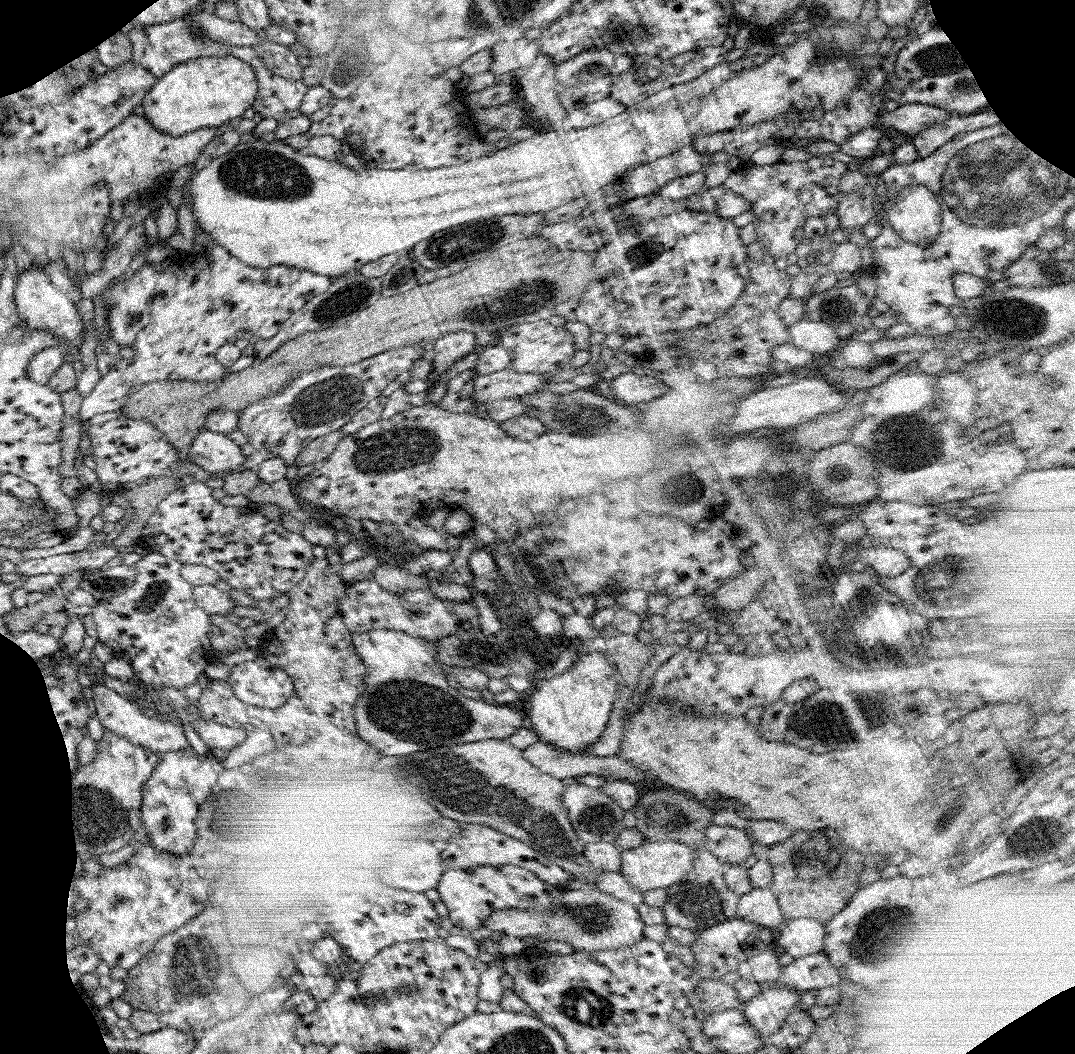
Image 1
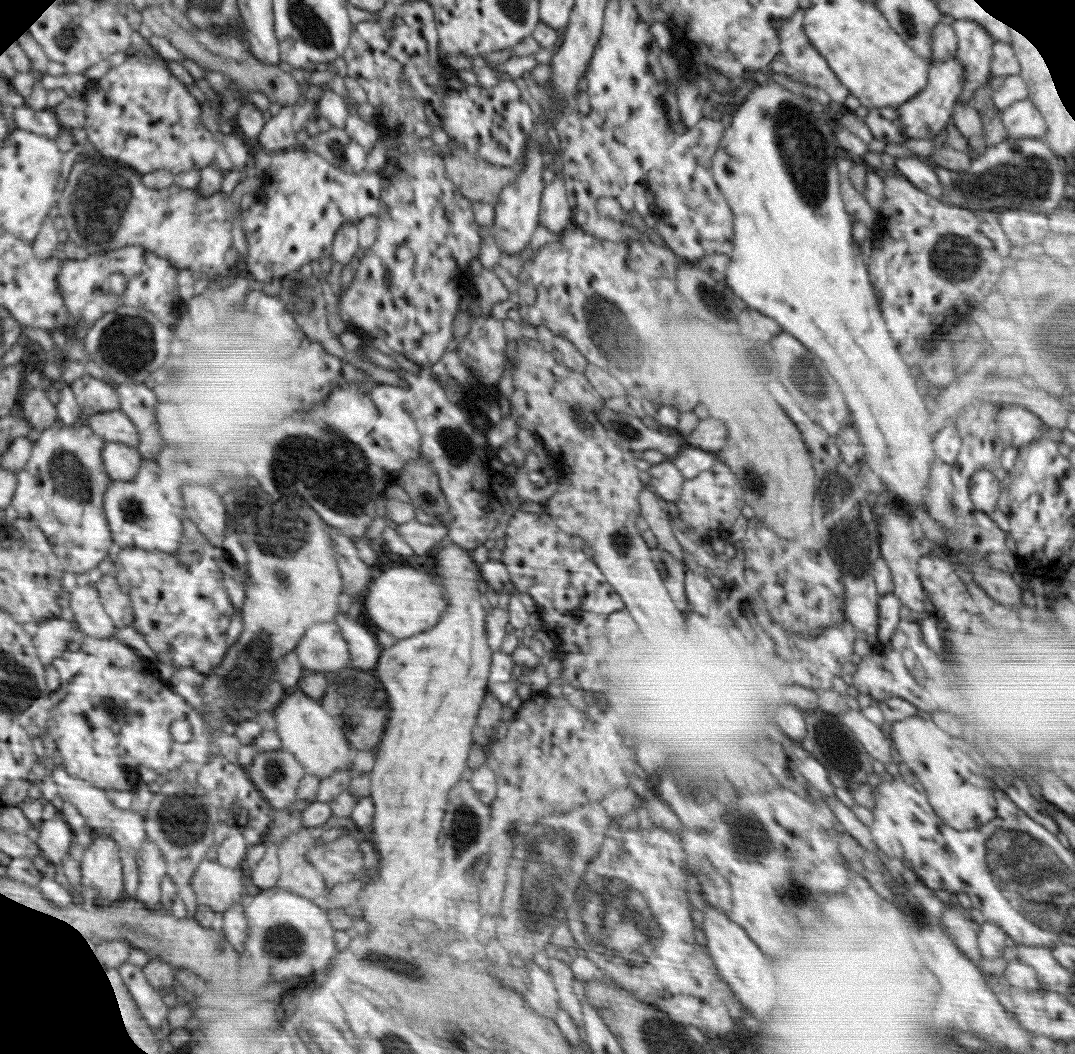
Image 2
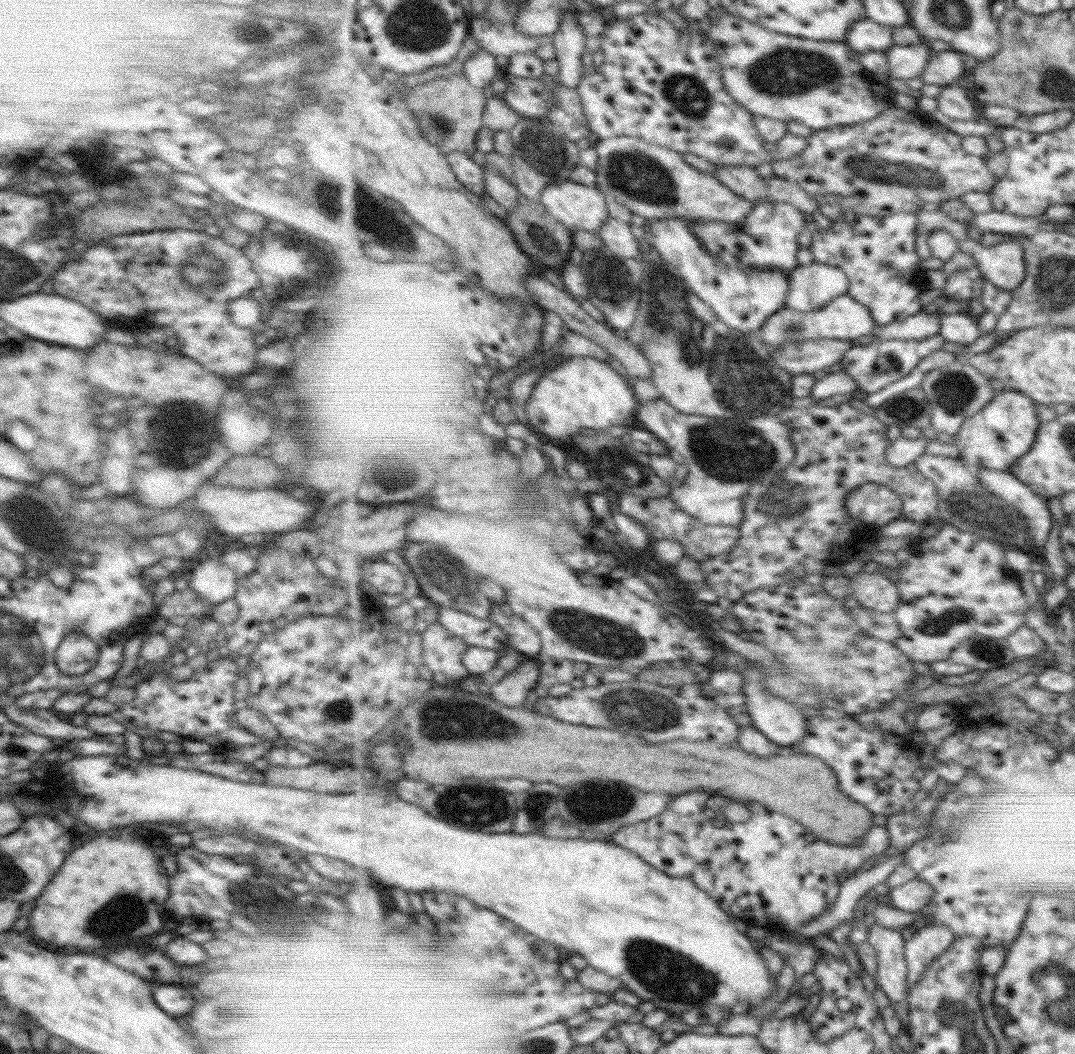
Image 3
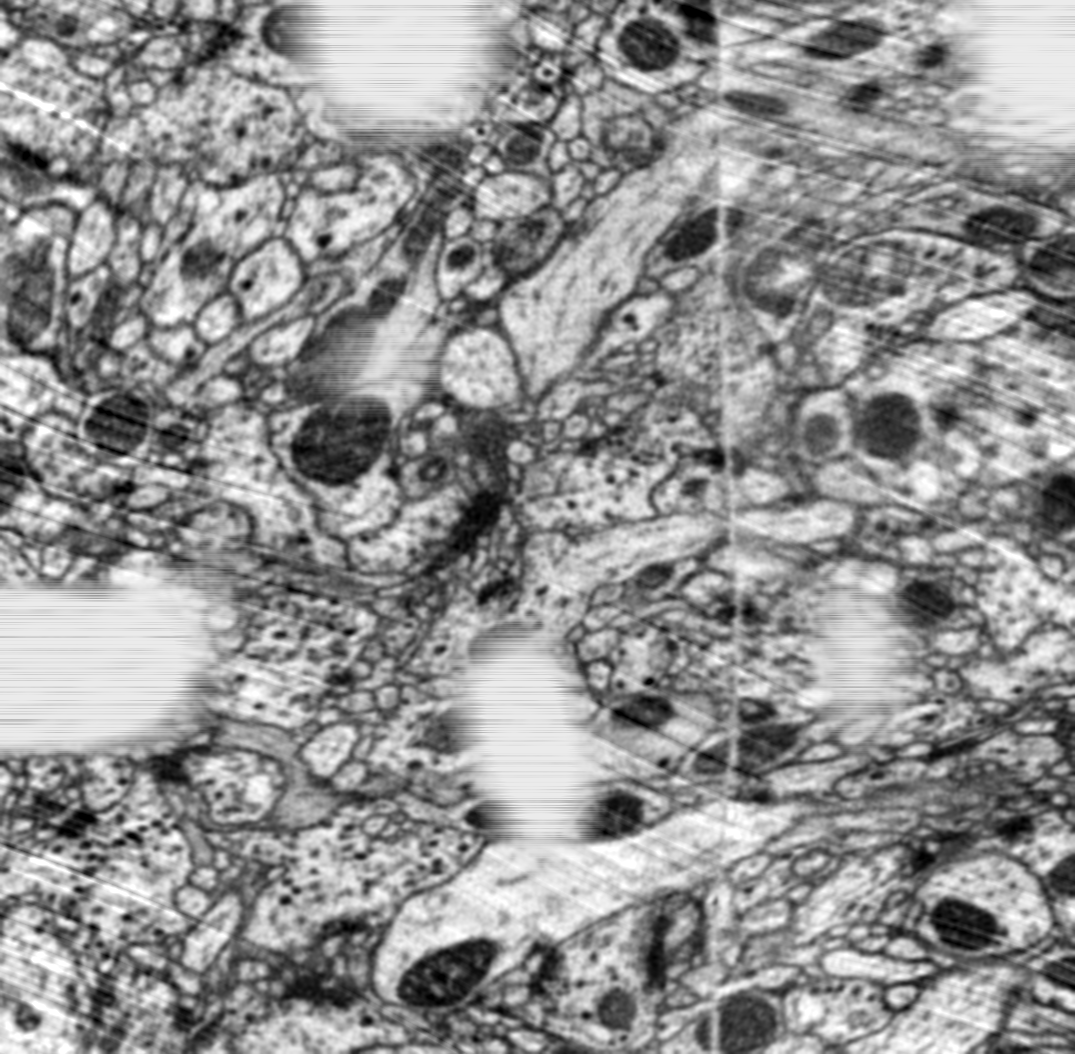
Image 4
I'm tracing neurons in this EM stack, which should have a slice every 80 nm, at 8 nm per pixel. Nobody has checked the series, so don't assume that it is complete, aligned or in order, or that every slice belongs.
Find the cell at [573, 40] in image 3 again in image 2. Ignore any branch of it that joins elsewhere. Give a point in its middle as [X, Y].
[152, 870]

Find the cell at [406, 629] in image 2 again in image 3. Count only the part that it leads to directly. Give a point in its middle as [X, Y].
[590, 394]

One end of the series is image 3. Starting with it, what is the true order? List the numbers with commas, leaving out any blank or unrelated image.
3, 1, 4, 2

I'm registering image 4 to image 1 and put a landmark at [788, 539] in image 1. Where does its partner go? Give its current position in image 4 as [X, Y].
[747, 397]

